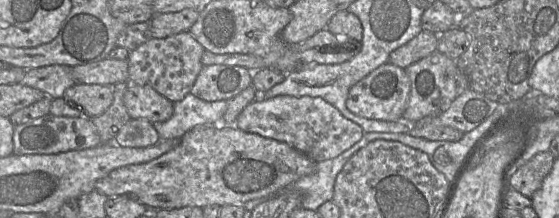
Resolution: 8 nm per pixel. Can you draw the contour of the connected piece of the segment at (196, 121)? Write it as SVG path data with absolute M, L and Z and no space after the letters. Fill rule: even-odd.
M192 93L173 105L174 113L170 119L153 123L161 140L179 140L199 125L222 124L227 108L226 100L205 101Z

